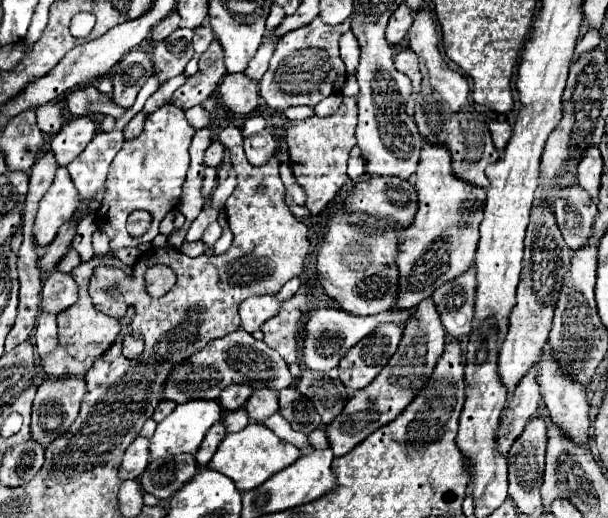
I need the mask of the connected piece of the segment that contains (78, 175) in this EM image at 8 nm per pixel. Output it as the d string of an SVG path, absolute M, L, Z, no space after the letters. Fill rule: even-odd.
M148 78L146 84L142 86L142 90L138 92L138 98L136 98L134 106L132 106L126 114L122 114L122 116L116 118L114 130L112 130L112 132L98 132L98 134L92 138L92 142L84 148L84 152L82 152L80 156L76 156L76 158L66 166L68 172L70 172L70 178L72 178L72 182L74 182L74 186L76 186L76 190L78 190L78 194L80 194L80 198L82 198L82 204L84 204L84 206L88 206L88 204L92 202L92 196L94 196L94 194L98 192L98 188L106 182L106 174L108 174L110 162L114 160L114 156L118 154L118 150L122 148L122 142L124 142L124 134L122 134L124 126L144 108L144 102L158 90L158 86L160 86L160 84L156 82L156 78Z

